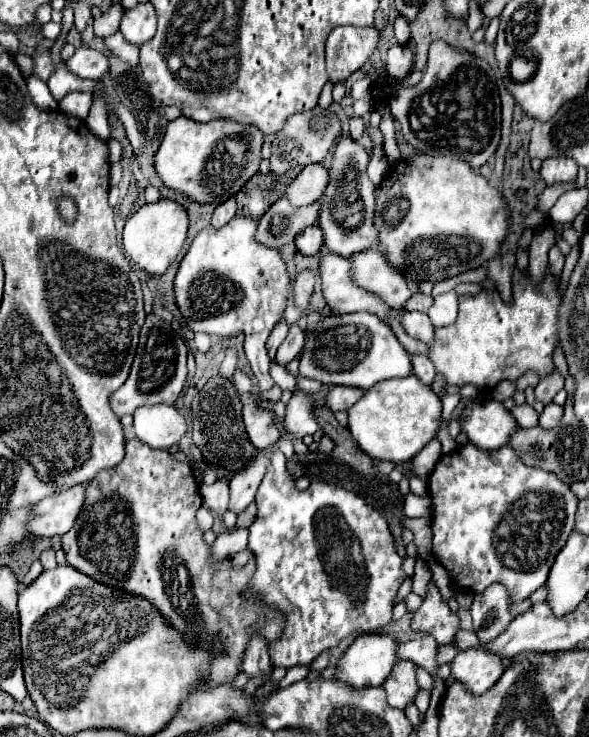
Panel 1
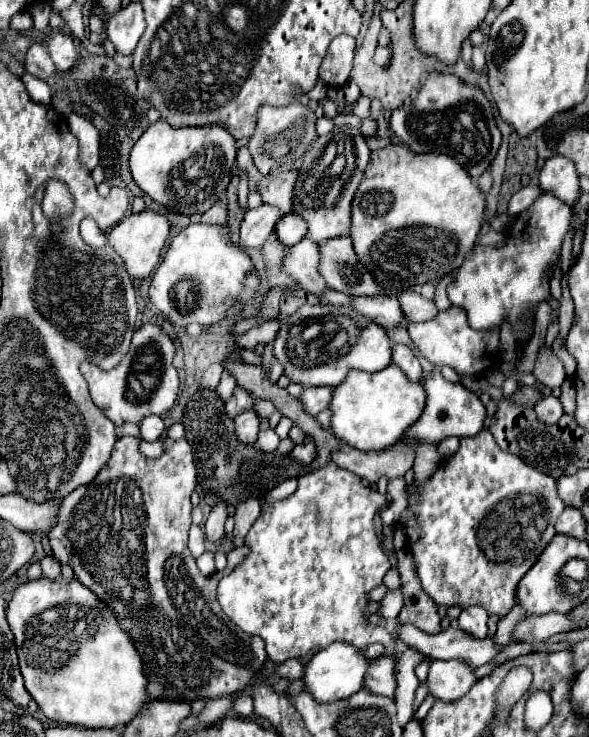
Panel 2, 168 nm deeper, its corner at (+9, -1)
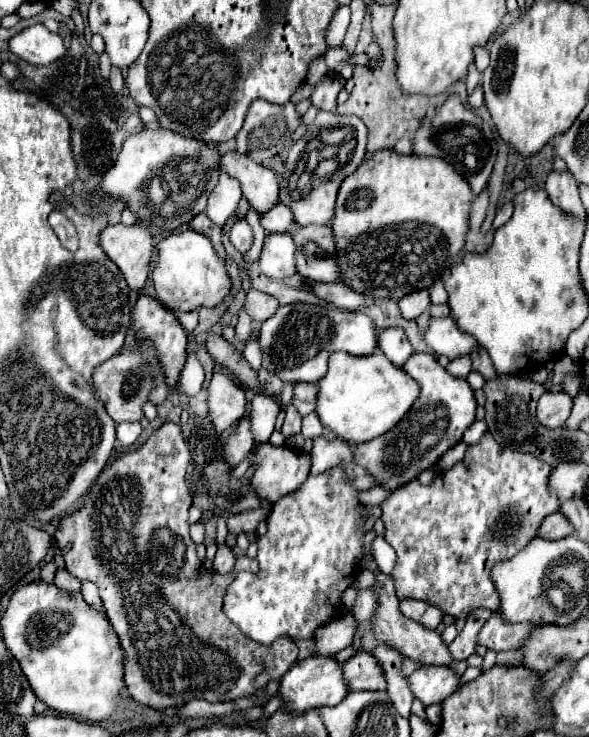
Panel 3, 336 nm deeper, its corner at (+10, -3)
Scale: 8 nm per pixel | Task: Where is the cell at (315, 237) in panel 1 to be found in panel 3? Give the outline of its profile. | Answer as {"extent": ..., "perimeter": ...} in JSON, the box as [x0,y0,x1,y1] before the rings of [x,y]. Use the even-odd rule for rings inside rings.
{"extent":[260,204,294,234],"perimeter":[[[276,204],[274,208],[270,208],[268,212],[264,212],[260,216],[260,224],[268,234],[272,234],[272,232],[288,232],[290,226],[294,224],[294,216],[292,216],[292,210],[288,206]]]}

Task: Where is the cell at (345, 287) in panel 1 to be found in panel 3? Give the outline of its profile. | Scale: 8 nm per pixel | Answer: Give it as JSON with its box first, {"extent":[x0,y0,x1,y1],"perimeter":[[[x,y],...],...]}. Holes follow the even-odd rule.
{"extent":[260,232,296,278],"perimeter":[[[288,232],[268,234],[264,238],[264,248],[260,254],[260,270],[270,278],[288,278],[296,274],[294,266],[296,244]]]}

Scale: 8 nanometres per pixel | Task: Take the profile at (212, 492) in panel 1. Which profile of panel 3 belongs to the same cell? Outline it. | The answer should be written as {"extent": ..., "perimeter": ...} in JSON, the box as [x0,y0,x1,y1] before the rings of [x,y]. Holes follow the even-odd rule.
{"extent":[212,544,236,574],"perimeter":[[[220,544],[214,564],[212,564],[212,570],[220,572],[220,574],[228,574],[234,568],[234,562],[236,562],[236,556],[232,554],[232,550],[226,544]]]}

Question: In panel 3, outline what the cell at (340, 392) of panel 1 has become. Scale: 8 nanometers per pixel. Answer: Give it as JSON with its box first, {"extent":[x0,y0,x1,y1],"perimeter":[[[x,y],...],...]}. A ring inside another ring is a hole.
{"extent":[292,384,316,416],"perimeter":[[[294,384],[292,404],[300,416],[308,416],[316,408],[316,384]]]}

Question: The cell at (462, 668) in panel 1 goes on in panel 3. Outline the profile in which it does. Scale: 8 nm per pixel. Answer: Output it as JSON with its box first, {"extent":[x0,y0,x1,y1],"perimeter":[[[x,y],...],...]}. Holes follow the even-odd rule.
{"extent":[406,666,458,706],"perimeter":[[[420,666],[406,680],[424,706],[438,704],[458,690],[458,674],[448,666]]]}

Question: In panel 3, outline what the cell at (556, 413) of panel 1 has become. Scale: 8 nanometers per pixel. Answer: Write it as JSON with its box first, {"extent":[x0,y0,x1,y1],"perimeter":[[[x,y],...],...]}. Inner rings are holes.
{"extent":[536,392,572,428],"perimeter":[[[544,392],[538,400],[536,416],[544,428],[560,428],[568,420],[572,398],[566,392]]]}

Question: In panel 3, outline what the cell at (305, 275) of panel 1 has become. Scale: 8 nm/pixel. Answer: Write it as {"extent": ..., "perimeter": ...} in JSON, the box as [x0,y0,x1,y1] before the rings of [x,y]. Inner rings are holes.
{"extent":[244,290,278,322],"perimeter":[[[250,290],[246,294],[246,300],[244,300],[244,308],[246,312],[256,320],[256,322],[264,322],[268,320],[276,308],[278,308],[278,302],[276,298],[264,294],[264,292],[258,292],[258,290]]]}

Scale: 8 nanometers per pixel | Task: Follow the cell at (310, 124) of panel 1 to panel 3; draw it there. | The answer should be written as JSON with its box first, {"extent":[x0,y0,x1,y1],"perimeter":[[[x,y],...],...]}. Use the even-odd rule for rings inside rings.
{"extent":[236,100,300,162],"perimeter":[[[254,100],[252,108],[248,108],[248,116],[244,120],[242,130],[236,134],[236,150],[238,154],[250,156],[256,162],[272,158],[282,150],[290,148],[290,134],[300,126],[300,116],[294,110],[294,104],[272,104],[266,100]]]}

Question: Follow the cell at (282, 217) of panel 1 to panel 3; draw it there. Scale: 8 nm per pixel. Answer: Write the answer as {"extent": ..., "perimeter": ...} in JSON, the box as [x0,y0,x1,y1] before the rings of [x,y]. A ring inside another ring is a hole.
{"extent":[230,220,252,252],"perimeter":[[[238,220],[230,230],[230,242],[238,252],[246,252],[252,246],[252,230],[246,220]]]}

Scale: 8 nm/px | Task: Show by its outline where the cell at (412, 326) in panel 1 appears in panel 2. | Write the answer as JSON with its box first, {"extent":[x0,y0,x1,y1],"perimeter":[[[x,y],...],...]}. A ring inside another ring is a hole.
{"extent":[353,294,405,328],"perimeter":[[[387,294],[373,298],[355,298],[353,308],[361,312],[369,322],[375,322],[383,328],[399,328],[405,322],[405,314],[401,314],[401,304],[397,298]]]}

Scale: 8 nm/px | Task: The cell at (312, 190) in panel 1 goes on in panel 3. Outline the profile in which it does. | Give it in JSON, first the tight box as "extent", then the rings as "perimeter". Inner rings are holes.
{"extent":[220,152,278,214],"perimeter":[[[236,152],[222,156],[220,166],[240,182],[244,198],[258,214],[264,214],[278,202],[278,178],[270,168]]]}

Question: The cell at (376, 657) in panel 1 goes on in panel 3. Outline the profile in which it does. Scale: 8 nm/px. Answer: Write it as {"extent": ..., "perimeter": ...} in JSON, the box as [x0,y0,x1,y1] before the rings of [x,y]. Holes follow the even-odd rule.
{"extent":[280,656,348,712],"perimeter":[[[310,656],[306,660],[296,662],[280,680],[280,698],[292,712],[308,712],[308,708],[322,708],[322,706],[336,706],[340,704],[346,694],[348,686],[342,678],[342,668],[332,656]]]}

